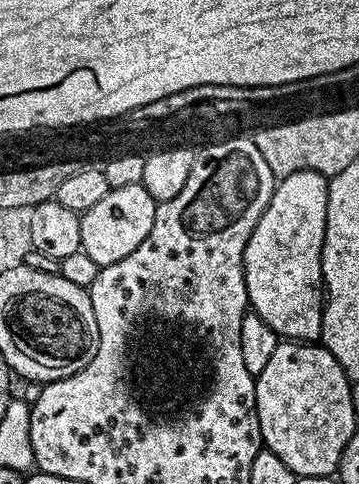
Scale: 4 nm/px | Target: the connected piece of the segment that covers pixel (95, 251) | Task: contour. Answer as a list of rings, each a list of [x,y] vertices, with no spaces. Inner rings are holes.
[[[132,185],[131,187],[119,187],[110,189],[91,211],[80,214],[81,219],[81,248],[80,252],[91,255],[95,263],[100,267],[119,263],[119,259],[127,259],[143,239],[151,231],[151,223],[155,223],[155,211],[158,202],[154,201],[151,195],[142,185]]]

